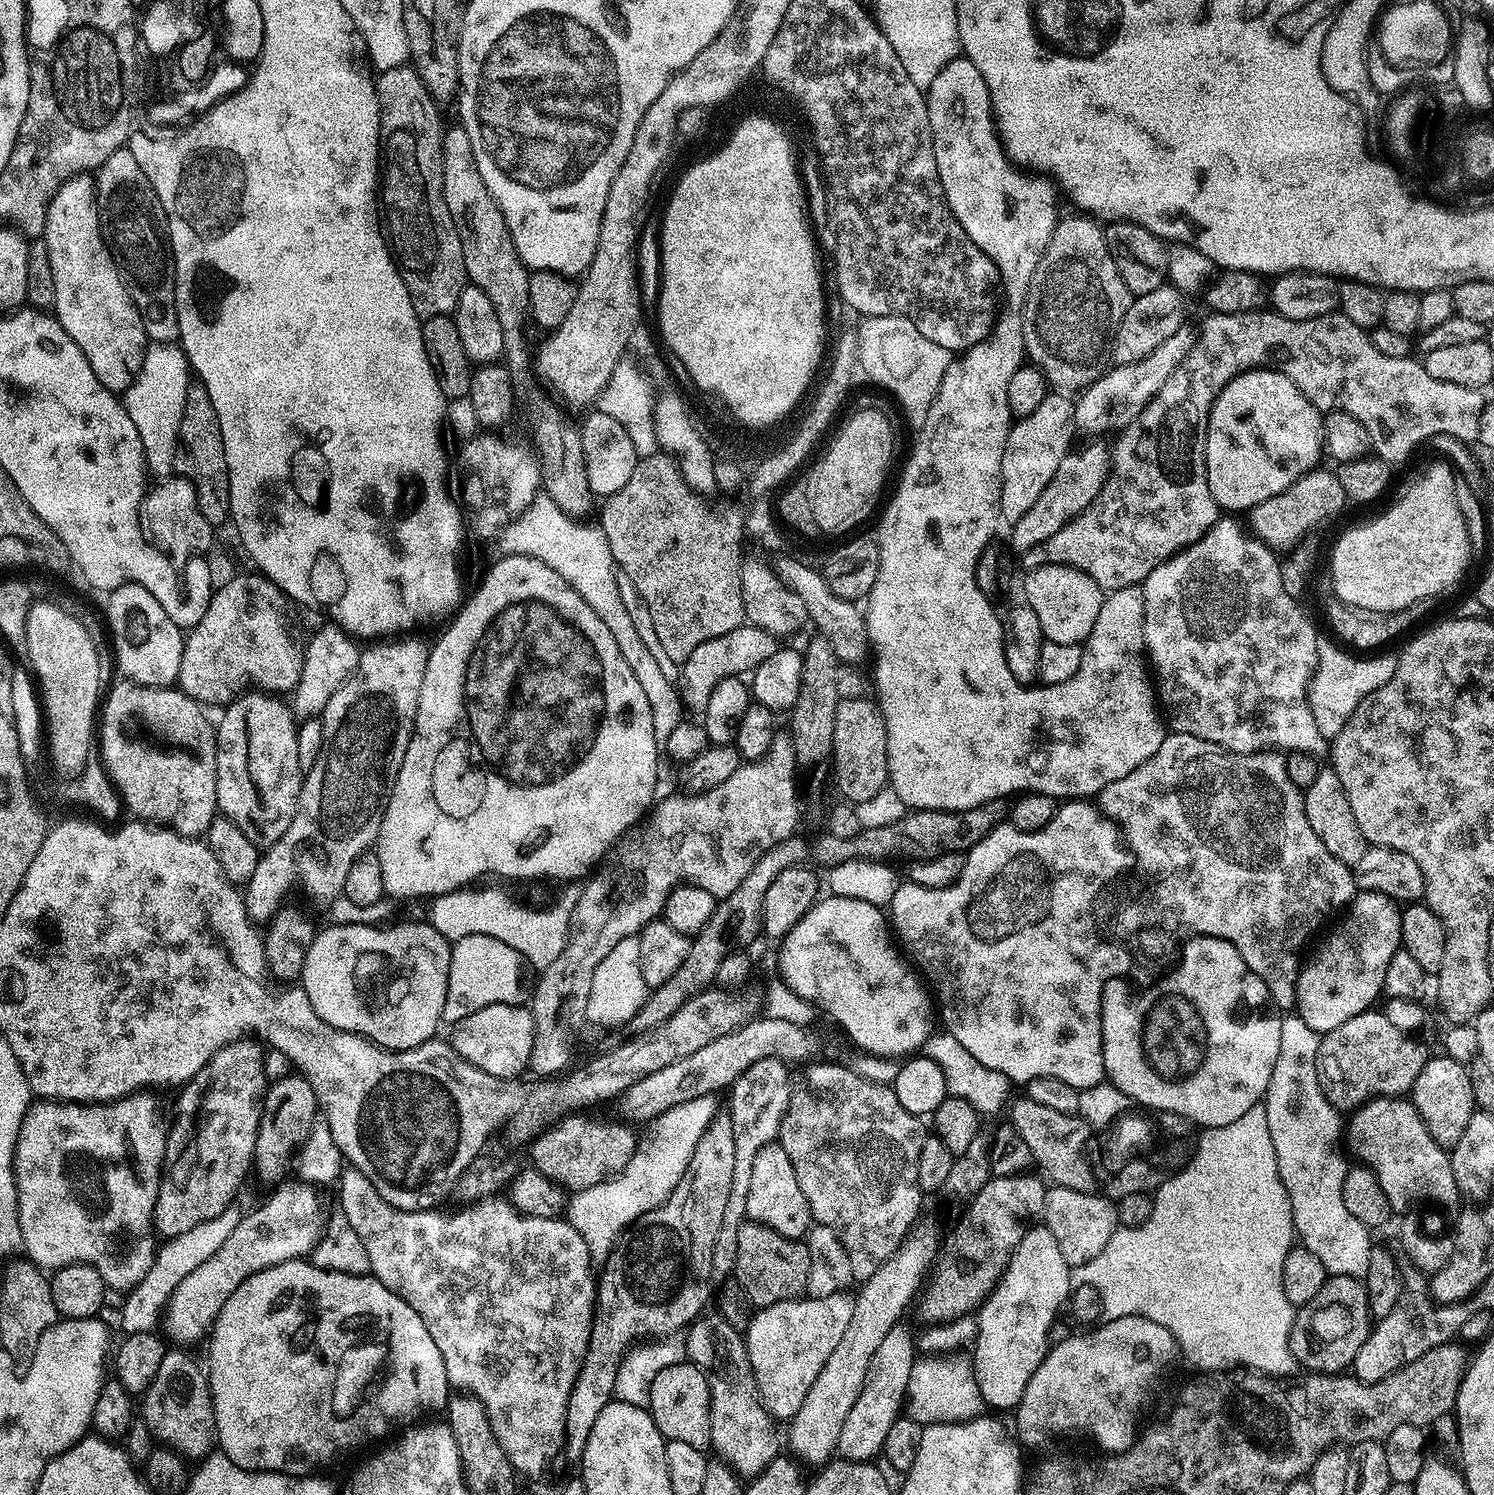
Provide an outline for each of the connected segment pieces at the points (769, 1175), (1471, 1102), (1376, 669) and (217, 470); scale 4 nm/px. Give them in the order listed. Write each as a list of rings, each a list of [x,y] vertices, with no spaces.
[[[778,1143],[762,1146],[752,1160],[750,1170],[750,1186],[746,1194],[746,1216],[749,1221],[764,1224],[773,1228],[778,1234],[793,1238],[804,1238],[814,1221],[812,1211],[806,1202],[806,1194],[802,1194],[802,1186],[798,1186],[798,1174],[794,1174],[794,1162],[790,1162],[790,1154]]]
[[[1443,1054],[1433,1055],[1422,1066],[1412,1087],[1410,1099],[1418,1110],[1430,1138],[1434,1138],[1434,1142],[1438,1142],[1438,1146],[1445,1150],[1458,1146],[1470,1118],[1478,1111],[1474,1086],[1470,1086],[1468,1068]]]
[[[1321,639],[1316,646],[1316,666],[1312,669],[1312,678],[1308,681],[1308,705],[1314,714],[1314,723],[1318,725],[1318,734],[1329,738],[1337,736],[1342,730],[1342,726],[1346,724],[1350,718],[1350,714],[1354,712],[1358,706],[1358,702],[1362,702],[1362,698],[1366,698],[1374,690],[1378,690],[1382,686],[1386,686],[1386,682],[1390,682],[1390,674],[1394,674],[1396,669],[1396,656],[1374,656],[1378,654],[1368,654],[1363,660],[1363,655],[1351,656],[1348,652],[1343,652],[1339,643],[1331,644],[1330,641]]]
[[[199,382],[193,383],[186,394],[186,410],[182,410],[180,427],[180,445],[176,447],[175,471],[195,486],[198,510],[202,510],[208,524],[219,526],[229,523],[230,474],[226,466],[222,430],[218,426],[214,402],[210,402],[210,394],[206,394],[204,385]]]

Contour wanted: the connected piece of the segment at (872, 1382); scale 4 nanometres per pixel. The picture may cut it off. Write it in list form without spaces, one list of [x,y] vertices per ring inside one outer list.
[[[903,1323],[895,1324],[870,1358],[858,1398],[854,1406],[850,1406],[850,1414],[846,1414],[846,1422],[842,1422],[842,1434],[838,1434],[836,1447],[843,1459],[868,1462],[876,1458],[872,1456],[879,1457],[890,1426],[894,1426],[894,1422],[902,1415],[910,1374],[918,1359],[917,1341],[904,1327]]]

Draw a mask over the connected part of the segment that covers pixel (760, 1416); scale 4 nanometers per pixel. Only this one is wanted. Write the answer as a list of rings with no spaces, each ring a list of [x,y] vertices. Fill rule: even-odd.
[[[713,1395],[710,1400],[711,1447],[716,1448],[717,1454],[720,1455],[717,1457],[741,1478],[759,1476],[781,1451],[780,1444],[776,1441],[775,1426],[777,1427],[777,1425],[774,1423],[773,1417],[769,1416],[768,1411],[764,1409],[759,1395],[751,1395]]]

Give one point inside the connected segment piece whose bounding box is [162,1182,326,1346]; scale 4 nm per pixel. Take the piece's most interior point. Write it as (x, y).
(288, 1226)

